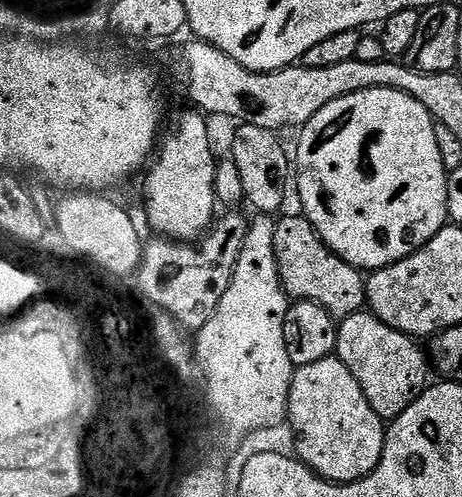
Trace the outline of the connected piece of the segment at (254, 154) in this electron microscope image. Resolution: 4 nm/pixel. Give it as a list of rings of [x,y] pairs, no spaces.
[[[241,124],[237,126],[232,139],[232,153],[230,159],[239,168],[240,181],[244,186],[244,199],[257,214],[273,216],[282,209],[283,199],[287,187],[290,185],[288,175],[292,173],[292,163],[273,130]]]

